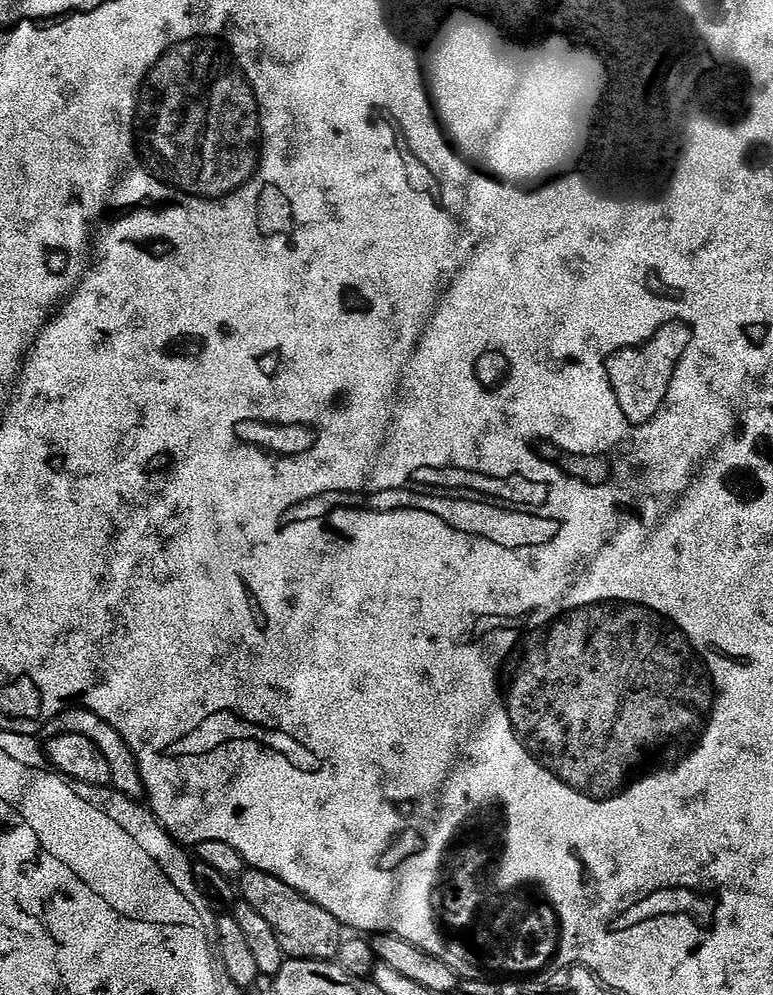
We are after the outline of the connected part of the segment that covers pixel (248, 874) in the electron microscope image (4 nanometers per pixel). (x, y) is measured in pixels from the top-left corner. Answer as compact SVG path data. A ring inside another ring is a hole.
M248 868L238 881L238 892L243 903L254 906L266 922L278 934L285 957L293 960L331 960L335 961L342 943L342 925L322 906L296 892L277 876L257 868Z

